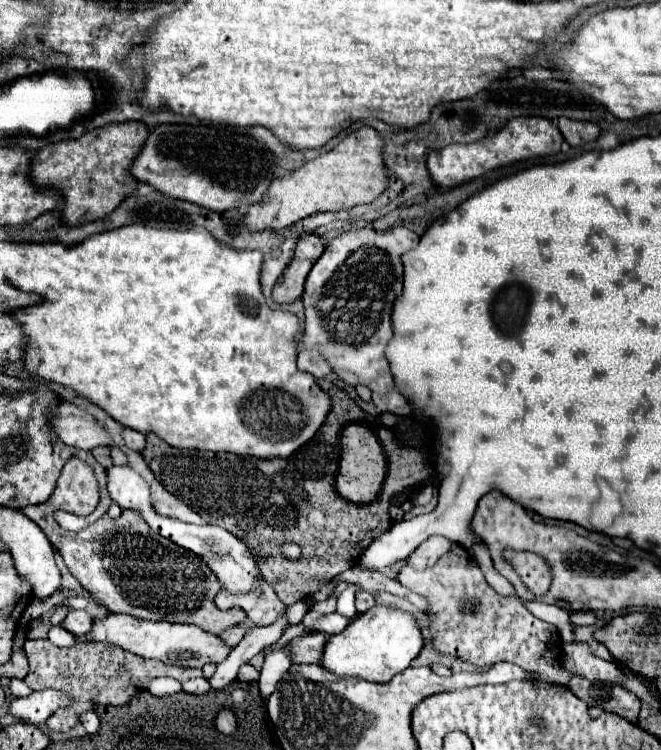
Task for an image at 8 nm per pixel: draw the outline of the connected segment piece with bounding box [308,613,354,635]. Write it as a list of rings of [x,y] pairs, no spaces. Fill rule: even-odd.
[[[332,613],[332,615],[326,615],[324,619],[320,619],[320,621],[316,621],[308,631],[322,631],[322,633],[326,633],[326,635],[330,635],[330,633],[340,633],[348,623],[352,623],[354,621],[354,617],[346,617],[344,619],[344,615],[340,615],[340,613]]]

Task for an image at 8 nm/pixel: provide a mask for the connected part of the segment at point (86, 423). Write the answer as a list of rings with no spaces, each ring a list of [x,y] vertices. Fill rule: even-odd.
[[[60,401],[54,407],[54,411],[50,411],[50,425],[66,445],[78,449],[90,451],[94,447],[108,447],[114,443],[110,435],[104,431],[104,427],[94,421],[92,415],[66,401]]]

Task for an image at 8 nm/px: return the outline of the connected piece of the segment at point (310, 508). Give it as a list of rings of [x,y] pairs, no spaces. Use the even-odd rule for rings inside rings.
[[[326,379],[316,381],[330,395],[332,409],[312,441],[286,459],[258,459],[232,453],[174,449],[152,433],[146,435],[146,447],[142,449],[144,461],[166,491],[182,499],[206,523],[224,527],[246,545],[252,545],[252,549],[260,549],[262,577],[274,587],[284,605],[292,605],[308,593],[312,595],[320,591],[324,581],[330,581],[330,577],[354,567],[364,549],[390,529],[390,497],[394,493],[402,493],[410,485],[430,479],[432,475],[432,469],[420,451],[410,449],[408,453],[404,451],[400,455],[392,455],[388,481],[378,499],[378,521],[366,521],[360,513],[364,509],[340,497],[334,487],[340,459],[340,431],[352,421],[364,421],[366,415],[344,389]],[[286,541],[300,545],[300,561],[288,561],[282,555],[280,547]]]

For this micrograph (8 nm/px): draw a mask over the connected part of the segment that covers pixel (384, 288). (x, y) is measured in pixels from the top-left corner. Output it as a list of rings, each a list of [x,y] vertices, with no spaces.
[[[362,227],[362,229],[342,233],[326,245],[324,253],[314,263],[314,267],[308,273],[306,283],[304,283],[302,301],[304,301],[306,321],[304,321],[304,331],[302,331],[300,343],[308,349],[318,345],[320,355],[330,363],[332,371],[348,387],[356,387],[356,385],[370,387],[374,393],[372,395],[374,405],[382,413],[384,411],[390,411],[394,415],[410,415],[412,413],[412,405],[408,403],[408,399],[394,389],[394,379],[390,373],[390,365],[384,357],[384,347],[392,337],[392,321],[390,321],[392,305],[394,305],[394,299],[402,291],[400,255],[410,251],[412,247],[416,247],[418,239],[420,237],[406,227],[394,227],[388,231],[374,231],[372,227]]]

